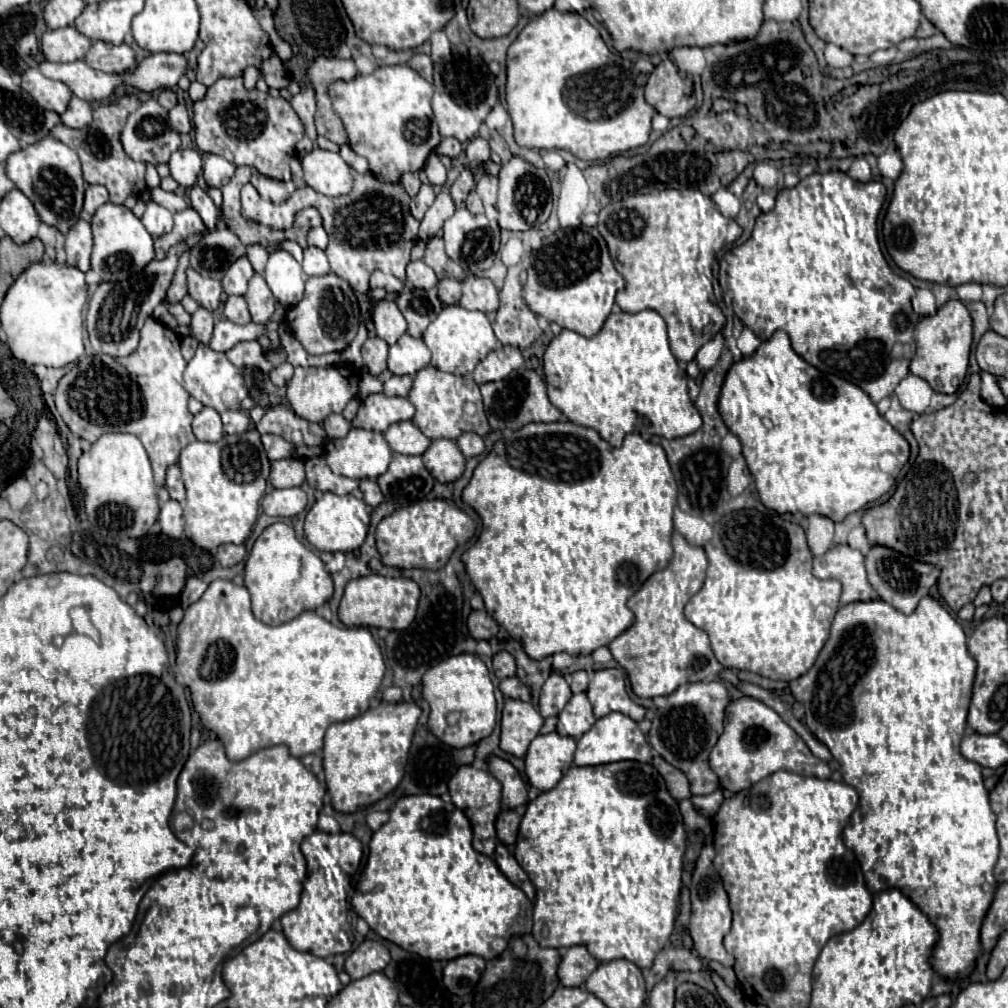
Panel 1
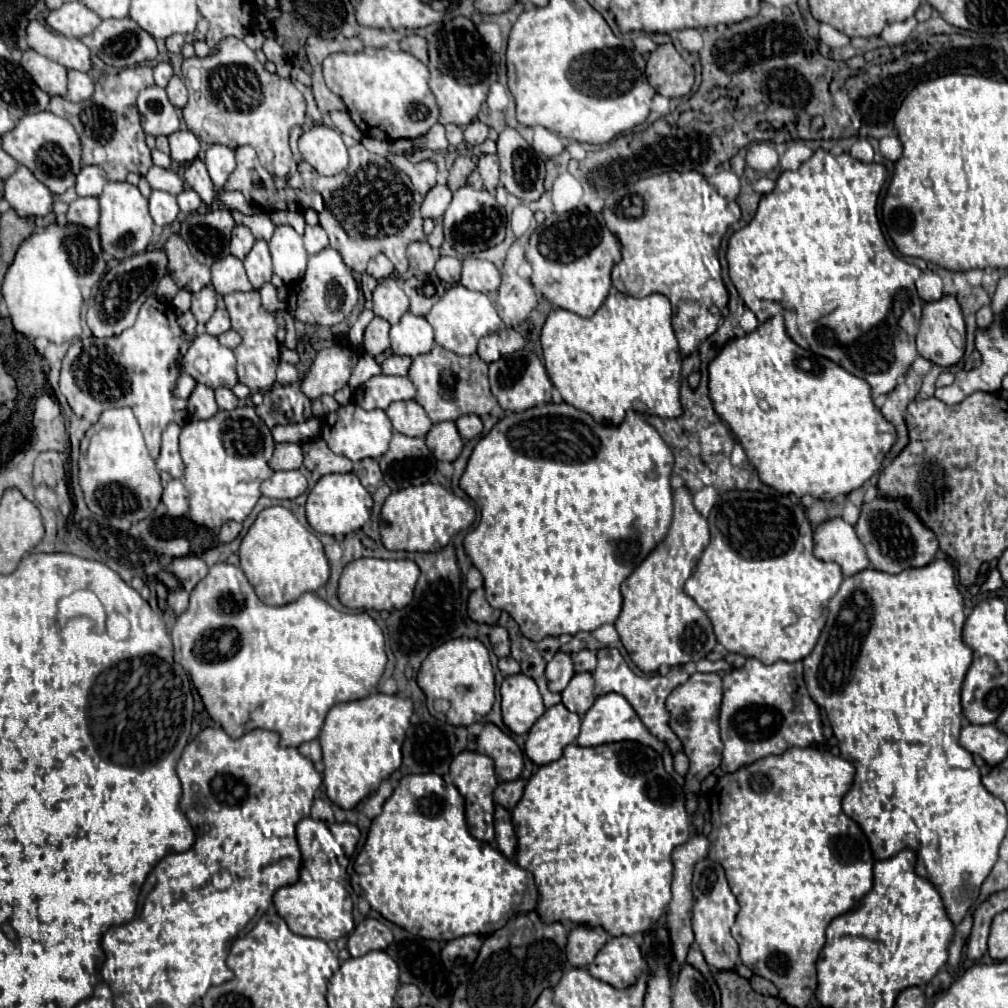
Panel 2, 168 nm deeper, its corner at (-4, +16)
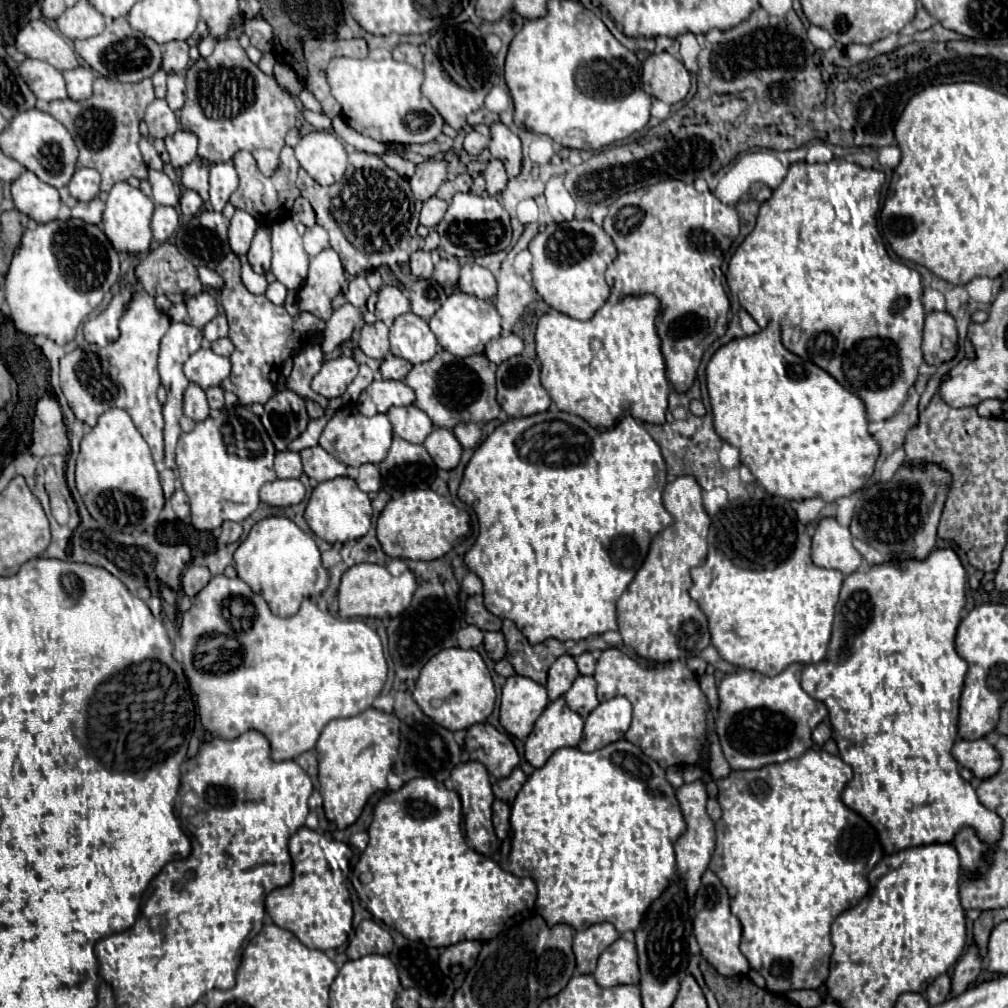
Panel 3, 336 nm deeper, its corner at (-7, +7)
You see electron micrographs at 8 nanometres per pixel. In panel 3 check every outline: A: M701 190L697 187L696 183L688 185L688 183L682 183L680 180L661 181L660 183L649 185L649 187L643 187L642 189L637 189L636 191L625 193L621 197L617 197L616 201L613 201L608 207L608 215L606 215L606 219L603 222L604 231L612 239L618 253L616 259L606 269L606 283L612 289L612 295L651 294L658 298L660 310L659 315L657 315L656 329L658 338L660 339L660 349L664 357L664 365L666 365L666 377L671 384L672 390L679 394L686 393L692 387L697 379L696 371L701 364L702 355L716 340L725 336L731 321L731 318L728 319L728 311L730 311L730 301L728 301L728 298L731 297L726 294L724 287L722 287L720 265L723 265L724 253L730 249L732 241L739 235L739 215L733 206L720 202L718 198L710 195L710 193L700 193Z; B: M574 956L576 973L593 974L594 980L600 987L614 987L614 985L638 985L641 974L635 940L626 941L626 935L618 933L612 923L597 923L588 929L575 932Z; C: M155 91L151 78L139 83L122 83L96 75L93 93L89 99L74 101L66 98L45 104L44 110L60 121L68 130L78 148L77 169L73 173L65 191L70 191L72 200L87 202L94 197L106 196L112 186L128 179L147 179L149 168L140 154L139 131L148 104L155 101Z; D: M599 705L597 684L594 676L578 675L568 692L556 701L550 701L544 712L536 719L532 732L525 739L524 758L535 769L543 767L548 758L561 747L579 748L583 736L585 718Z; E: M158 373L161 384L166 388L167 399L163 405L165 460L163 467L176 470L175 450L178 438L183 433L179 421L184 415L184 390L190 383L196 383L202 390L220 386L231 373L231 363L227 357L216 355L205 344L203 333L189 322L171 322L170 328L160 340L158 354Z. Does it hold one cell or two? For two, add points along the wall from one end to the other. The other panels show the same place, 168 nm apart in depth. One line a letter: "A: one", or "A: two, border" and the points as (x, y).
A: one
B: two, border (622, 935), (599, 955), (593, 974)
C: two, border (77, 168), (79, 166), (87, 166), (96, 170), (100, 177), (99, 191), (102, 195)
D: two, border (564, 696), (567, 704), (584, 718)
E: two, border (204, 343), (182, 365), (183, 374), (191, 382)

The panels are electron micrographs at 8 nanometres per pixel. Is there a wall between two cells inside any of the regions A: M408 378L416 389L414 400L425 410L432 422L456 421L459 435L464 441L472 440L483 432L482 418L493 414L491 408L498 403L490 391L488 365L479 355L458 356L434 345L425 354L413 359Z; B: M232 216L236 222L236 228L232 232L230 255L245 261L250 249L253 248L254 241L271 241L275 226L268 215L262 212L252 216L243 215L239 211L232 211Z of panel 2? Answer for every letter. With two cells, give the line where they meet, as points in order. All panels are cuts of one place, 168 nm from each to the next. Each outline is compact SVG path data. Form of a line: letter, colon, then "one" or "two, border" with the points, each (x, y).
A: two, border (481, 418), (474, 413), (468, 413), (462, 415), (456, 421)
B: two, border (236, 225), (244, 224), (256, 240)

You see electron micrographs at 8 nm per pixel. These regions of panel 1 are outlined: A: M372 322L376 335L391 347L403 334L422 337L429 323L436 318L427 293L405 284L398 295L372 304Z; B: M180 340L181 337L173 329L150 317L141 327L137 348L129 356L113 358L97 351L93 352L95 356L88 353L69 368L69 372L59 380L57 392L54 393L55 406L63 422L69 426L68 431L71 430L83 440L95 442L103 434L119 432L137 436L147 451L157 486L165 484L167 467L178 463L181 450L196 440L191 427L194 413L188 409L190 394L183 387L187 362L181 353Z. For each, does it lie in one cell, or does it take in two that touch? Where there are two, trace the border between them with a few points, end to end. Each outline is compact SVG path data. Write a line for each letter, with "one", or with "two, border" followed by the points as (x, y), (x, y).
A: two, border (394, 297), (396, 305), (407, 324), (406, 333)
B: one

